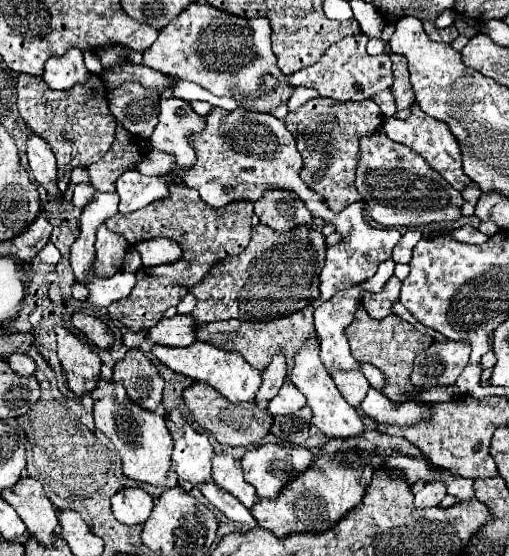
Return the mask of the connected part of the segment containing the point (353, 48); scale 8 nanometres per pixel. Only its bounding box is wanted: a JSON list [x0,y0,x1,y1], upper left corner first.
[288,35,392,101]

